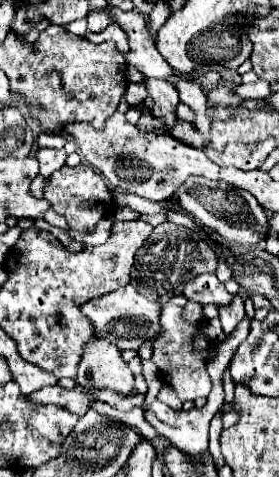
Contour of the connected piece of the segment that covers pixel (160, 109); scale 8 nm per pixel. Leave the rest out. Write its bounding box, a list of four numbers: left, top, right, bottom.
[146,79,180,131]

